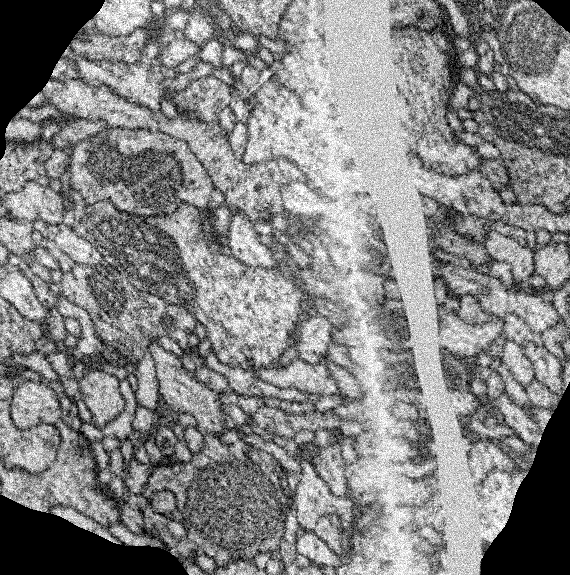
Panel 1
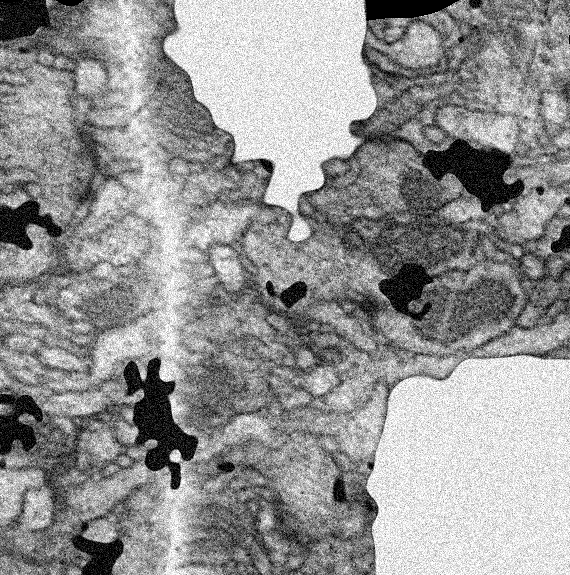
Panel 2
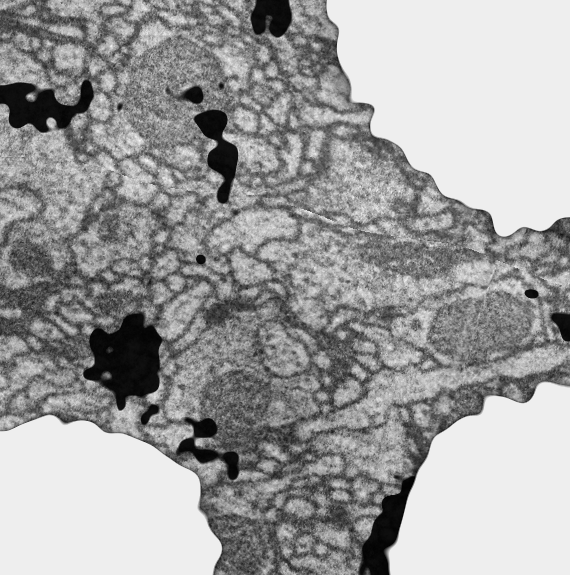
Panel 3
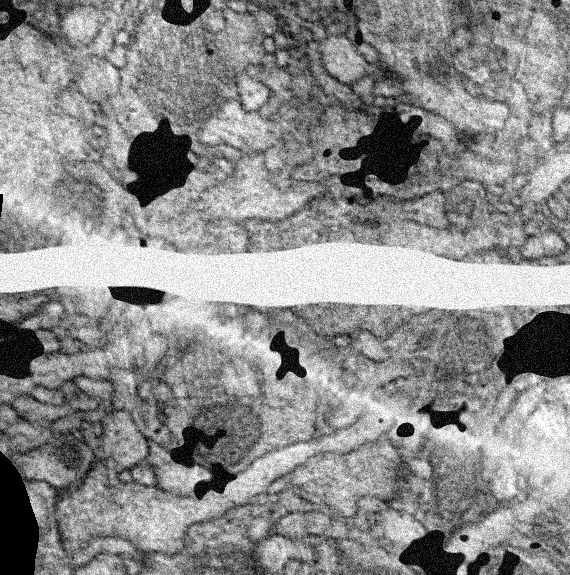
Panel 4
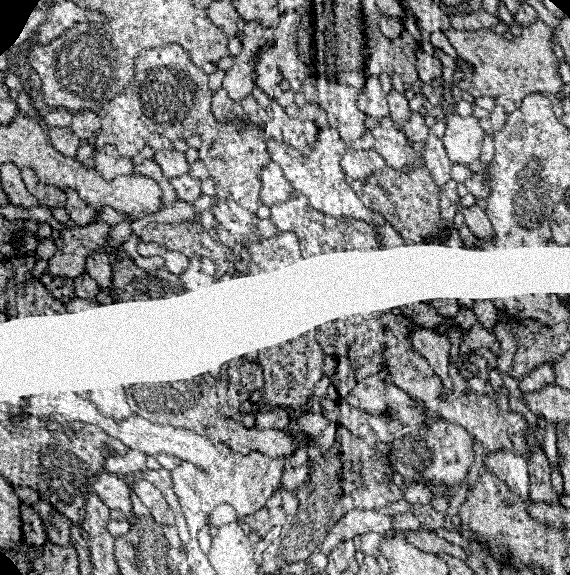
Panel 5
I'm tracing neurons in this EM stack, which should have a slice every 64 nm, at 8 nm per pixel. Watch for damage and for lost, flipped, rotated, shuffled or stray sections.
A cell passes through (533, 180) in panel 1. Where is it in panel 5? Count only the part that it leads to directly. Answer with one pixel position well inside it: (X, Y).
(55, 463)

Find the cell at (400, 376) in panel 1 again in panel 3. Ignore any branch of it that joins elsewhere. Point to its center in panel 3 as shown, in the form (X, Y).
(121, 299)

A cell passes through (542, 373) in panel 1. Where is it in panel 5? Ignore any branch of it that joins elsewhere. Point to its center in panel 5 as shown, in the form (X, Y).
(0, 107)

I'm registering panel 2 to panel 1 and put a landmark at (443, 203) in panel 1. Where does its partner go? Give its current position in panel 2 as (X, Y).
(217, 418)

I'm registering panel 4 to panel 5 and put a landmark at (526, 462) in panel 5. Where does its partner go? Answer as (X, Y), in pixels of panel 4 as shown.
(552, 228)

